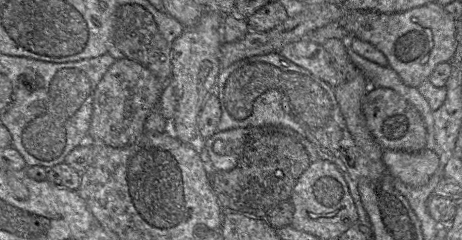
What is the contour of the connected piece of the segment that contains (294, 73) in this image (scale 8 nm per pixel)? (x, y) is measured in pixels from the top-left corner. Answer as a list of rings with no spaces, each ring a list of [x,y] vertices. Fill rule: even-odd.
[[[273,52],[242,59],[222,69],[218,75],[215,93],[220,101],[222,115],[217,129],[218,131],[248,127],[288,127],[292,129],[313,144],[319,159],[330,161],[338,167],[348,184],[358,211],[359,221],[367,221],[369,216],[358,189],[358,181],[362,177],[360,149],[356,146],[347,128],[334,88],[280,53]]]

